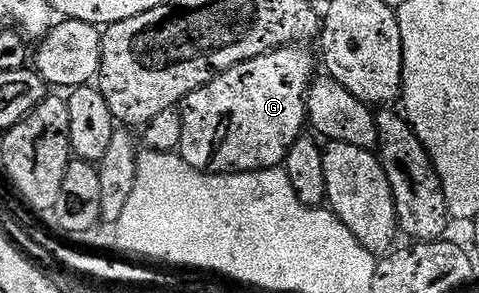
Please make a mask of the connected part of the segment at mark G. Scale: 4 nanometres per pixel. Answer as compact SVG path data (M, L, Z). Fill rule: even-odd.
M298 45L270 50L226 70L208 86L183 99L178 155L206 174L238 174L244 170L282 167L289 148L293 148L308 125L307 91L316 71L307 50L310 49Z

